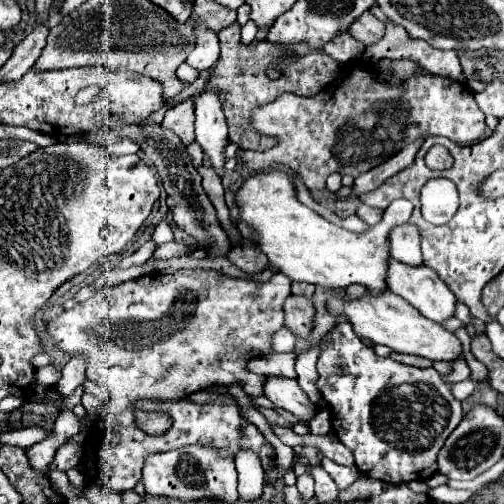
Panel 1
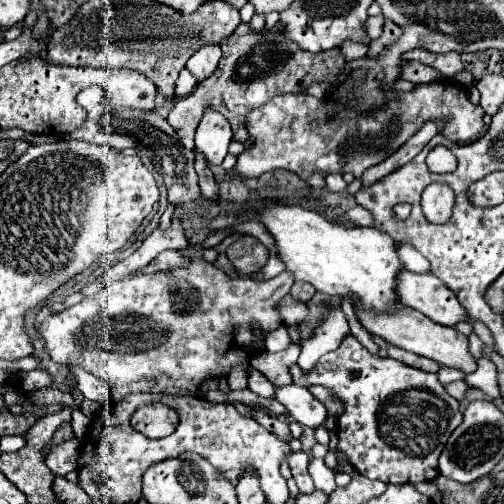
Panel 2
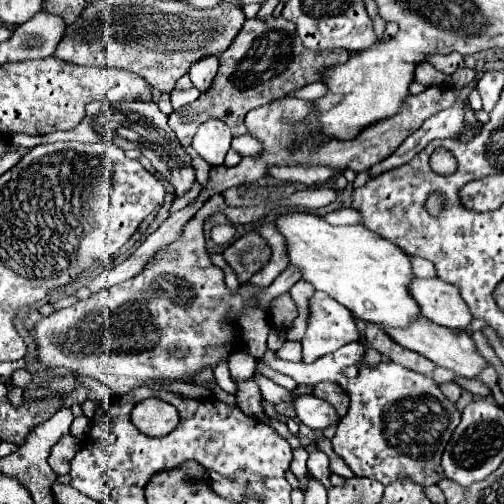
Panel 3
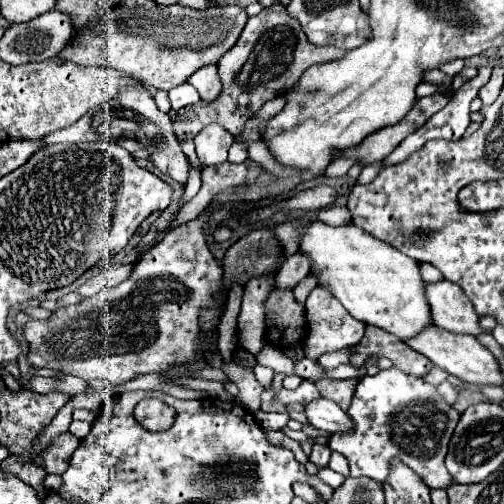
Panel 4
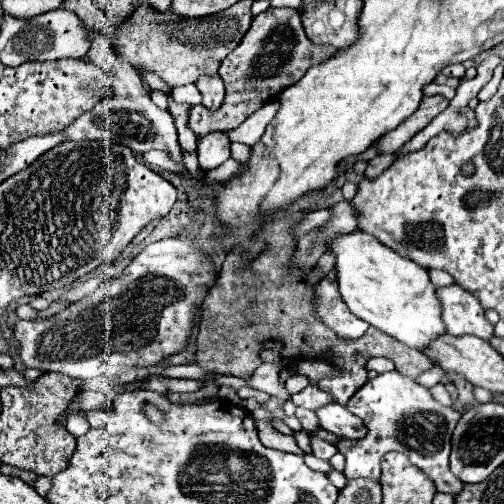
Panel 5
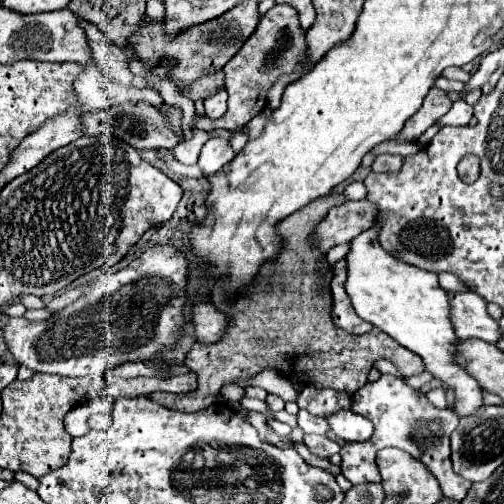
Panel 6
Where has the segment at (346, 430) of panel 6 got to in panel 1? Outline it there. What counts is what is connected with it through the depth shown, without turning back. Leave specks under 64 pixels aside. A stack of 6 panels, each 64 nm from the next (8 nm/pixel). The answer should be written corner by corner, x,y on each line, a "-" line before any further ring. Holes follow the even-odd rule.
268,378
264,384
264,396
268,396
278,408
294,414
304,424
308,424
320,410
318,406
312,408
312,400
308,400
298,382
290,378

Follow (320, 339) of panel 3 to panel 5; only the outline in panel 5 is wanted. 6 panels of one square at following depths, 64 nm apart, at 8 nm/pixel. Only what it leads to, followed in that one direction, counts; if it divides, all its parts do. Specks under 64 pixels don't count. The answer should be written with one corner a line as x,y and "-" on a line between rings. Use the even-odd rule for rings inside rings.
332,270
316,288
316,312
324,320
328,328
332,328
340,338
360,338
368,330
360,318
348,312
344,300
340,300
340,292
336,288
336,270

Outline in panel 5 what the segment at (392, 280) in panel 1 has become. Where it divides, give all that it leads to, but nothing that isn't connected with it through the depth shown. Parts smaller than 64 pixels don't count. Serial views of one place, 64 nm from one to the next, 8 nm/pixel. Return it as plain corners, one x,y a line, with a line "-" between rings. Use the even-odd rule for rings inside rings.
458,284
440,288
438,300
442,302
442,320
448,334
472,334
484,340
490,340
494,336
494,326
486,320
480,300
476,300
476,296
472,296

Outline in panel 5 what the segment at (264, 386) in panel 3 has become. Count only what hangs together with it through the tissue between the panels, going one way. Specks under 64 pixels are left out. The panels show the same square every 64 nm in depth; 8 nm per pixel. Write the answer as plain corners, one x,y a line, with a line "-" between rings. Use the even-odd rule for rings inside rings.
308,384
302,392
294,394
292,396
294,404
296,406
302,406
302,408
308,408
308,410
316,410
316,408
322,408
324,404
332,404
334,398
328,394
328,392
322,392
318,386
314,384

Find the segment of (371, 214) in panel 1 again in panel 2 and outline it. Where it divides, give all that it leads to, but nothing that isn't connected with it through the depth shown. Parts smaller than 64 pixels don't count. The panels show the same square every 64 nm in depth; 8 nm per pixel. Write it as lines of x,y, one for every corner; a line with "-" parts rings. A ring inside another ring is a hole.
354,206
354,208
350,208
346,214
338,216
336,222
352,222
352,224
356,224
356,226
370,226
370,224
372,224
372,218
370,218
370,212
362,210
360,206

